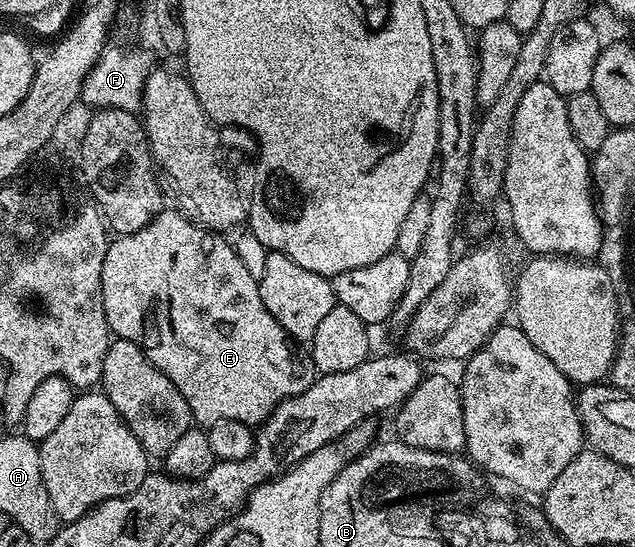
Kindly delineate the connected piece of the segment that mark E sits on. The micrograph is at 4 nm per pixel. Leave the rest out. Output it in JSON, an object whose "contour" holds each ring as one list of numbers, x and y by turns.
{"contour":[[164,209,143,229,137,229,137,233,115,235,107,244,105,261,101,265,101,297,112,336,116,339,133,341,133,345,137,345,141,353,145,353,145,357,149,357,149,361,153,361,153,365,157,365,157,369,161,369,161,373,165,373,165,377,169,377,169,381,177,385,177,393,185,397,185,405,189,405,192,420,203,429,217,425,217,421,241,421,248,425,264,423,275,412,275,407,281,400,299,395,313,381,312,376,307,376,303,372,302,365,295,360,295,351,291,348,293,343,285,333,285,329,281,329,273,313,265,309,261,301,256,272,254,270,251,272,247,268,246,261,223,239,226,238,222,234,204,230,178,210]]}

